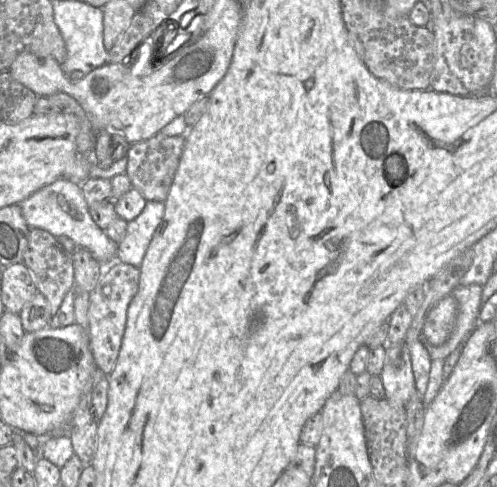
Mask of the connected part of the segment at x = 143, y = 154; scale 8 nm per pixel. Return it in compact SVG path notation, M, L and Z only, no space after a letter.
M158 132L151 138L132 143L127 157L125 174L132 188L140 192L146 201L165 202L185 146L185 136L167 136Z

